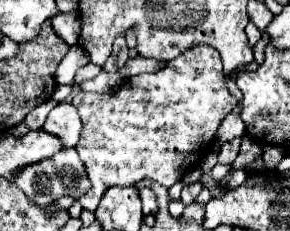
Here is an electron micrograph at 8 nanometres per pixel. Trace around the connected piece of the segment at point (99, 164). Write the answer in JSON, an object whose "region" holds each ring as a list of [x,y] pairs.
{"region":[[[196,44],[194,48],[182,52],[182,56],[166,62],[162,68],[124,80],[116,92],[90,94],[80,90],[72,98],[72,104],[78,108],[78,114],[82,118],[82,134],[76,150],[80,154],[80,160],[84,160],[86,174],[92,182],[90,192],[86,192],[86,196],[80,196],[78,202],[84,210],[94,212],[102,194],[110,186],[118,186],[124,182],[126,186],[132,186],[142,178],[152,178],[166,188],[174,186],[190,168],[200,162],[202,154],[214,140],[220,120],[236,108],[238,100],[228,92],[224,84],[224,70],[218,50],[210,48],[208,44]]]}

